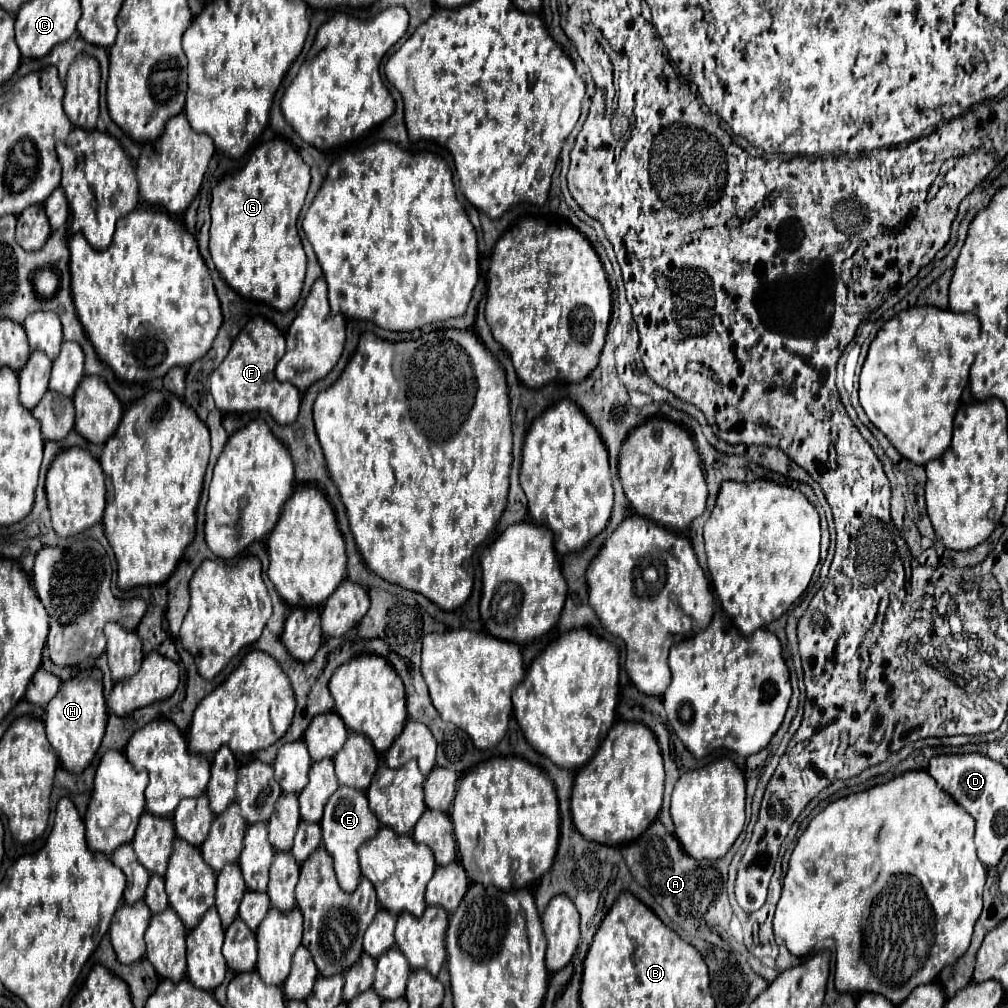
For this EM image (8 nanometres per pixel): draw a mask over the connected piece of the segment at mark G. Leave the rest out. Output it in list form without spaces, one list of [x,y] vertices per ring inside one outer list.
[[[269,140],[265,144],[261,144],[259,148],[253,150],[247,166],[237,172],[237,174],[231,174],[231,176],[225,176],[215,188],[212,190],[211,200],[211,240],[209,240],[209,252],[211,252],[211,260],[219,272],[219,276],[239,294],[243,294],[245,298],[253,298],[253,300],[261,300],[265,304],[269,304],[271,308],[279,310],[279,312],[287,312],[295,306],[295,302],[299,300],[301,296],[301,288],[303,288],[303,280],[305,280],[305,266],[307,266],[307,256],[305,256],[305,250],[301,246],[301,238],[299,238],[299,232],[297,232],[297,218],[299,218],[299,212],[301,212],[301,206],[305,202],[305,194],[307,194],[307,188],[309,188],[309,166],[301,160],[299,152],[291,146],[291,142],[287,140]]]

